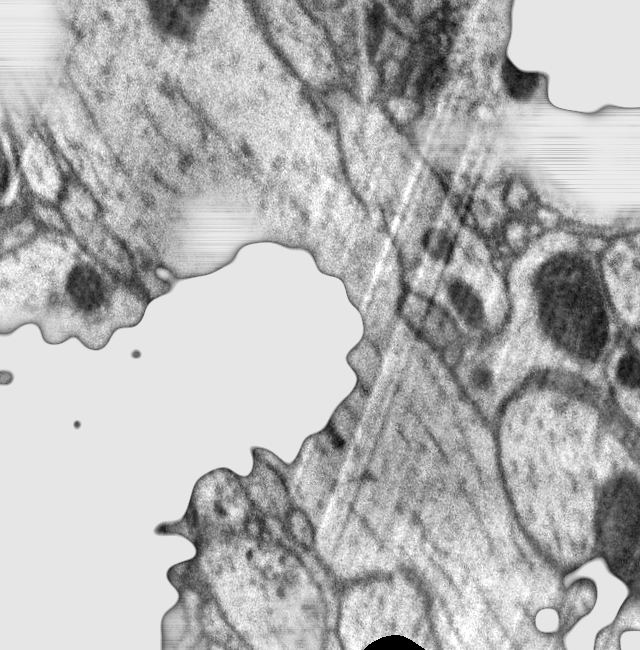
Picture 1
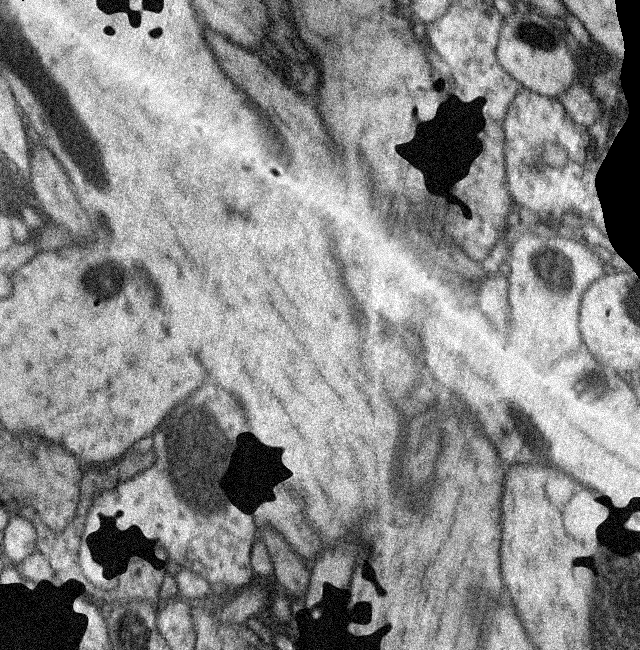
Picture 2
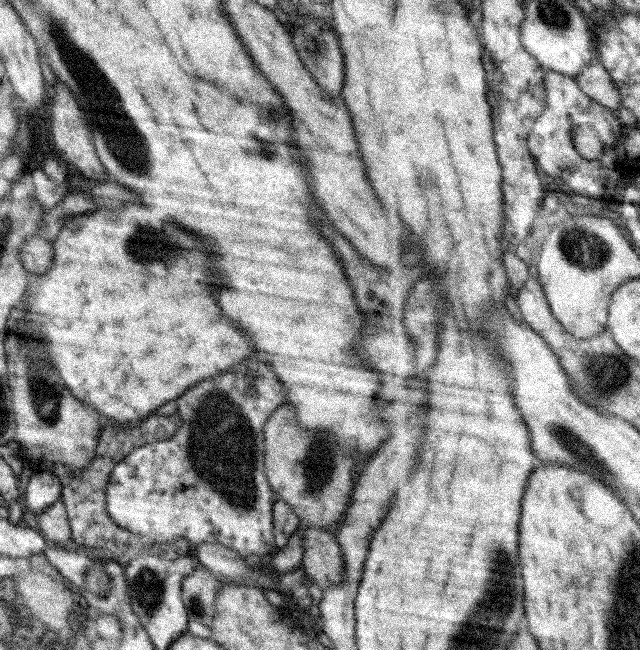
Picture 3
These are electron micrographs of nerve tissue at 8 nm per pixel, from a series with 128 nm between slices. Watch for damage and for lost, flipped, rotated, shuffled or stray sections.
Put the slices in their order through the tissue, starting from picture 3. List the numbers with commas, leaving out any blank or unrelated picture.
3, 2, 1

